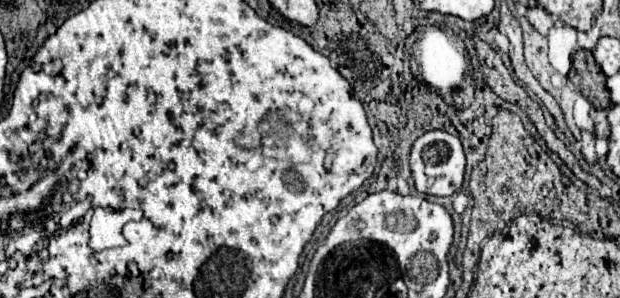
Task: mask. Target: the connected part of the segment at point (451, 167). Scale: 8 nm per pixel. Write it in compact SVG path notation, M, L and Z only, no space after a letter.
M430 130L416 138L410 150L410 172L414 178L416 192L420 194L434 194L434 196L452 196L456 190L460 190L464 182L464 150L462 142L444 132L444 130Z

